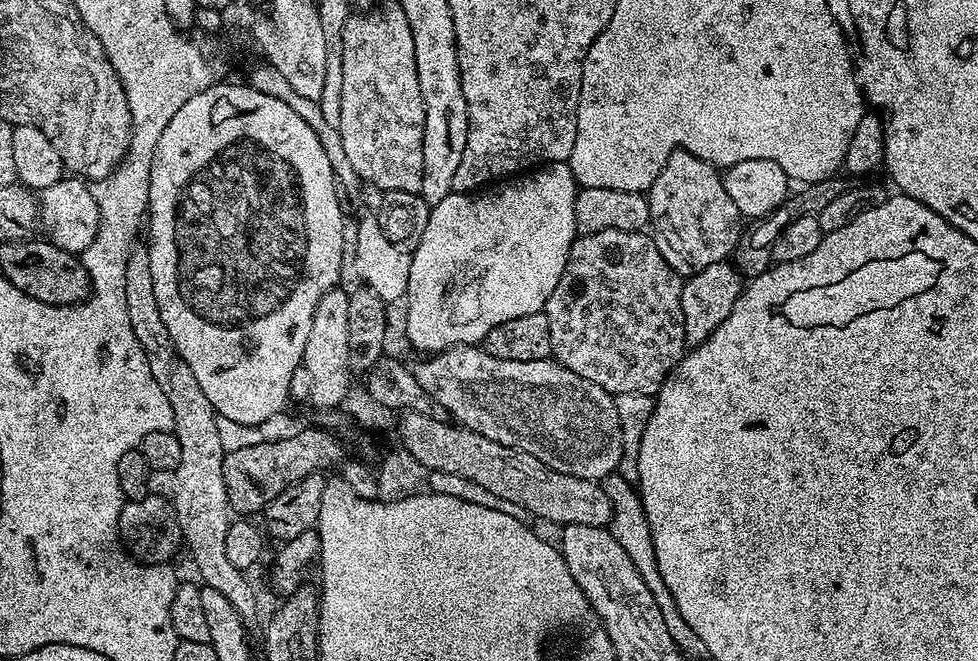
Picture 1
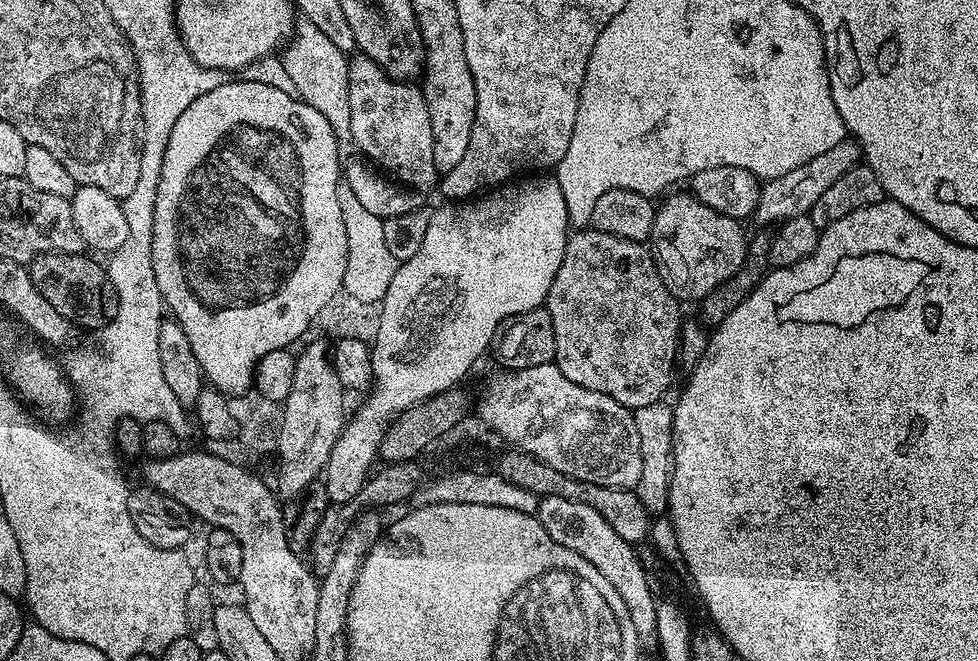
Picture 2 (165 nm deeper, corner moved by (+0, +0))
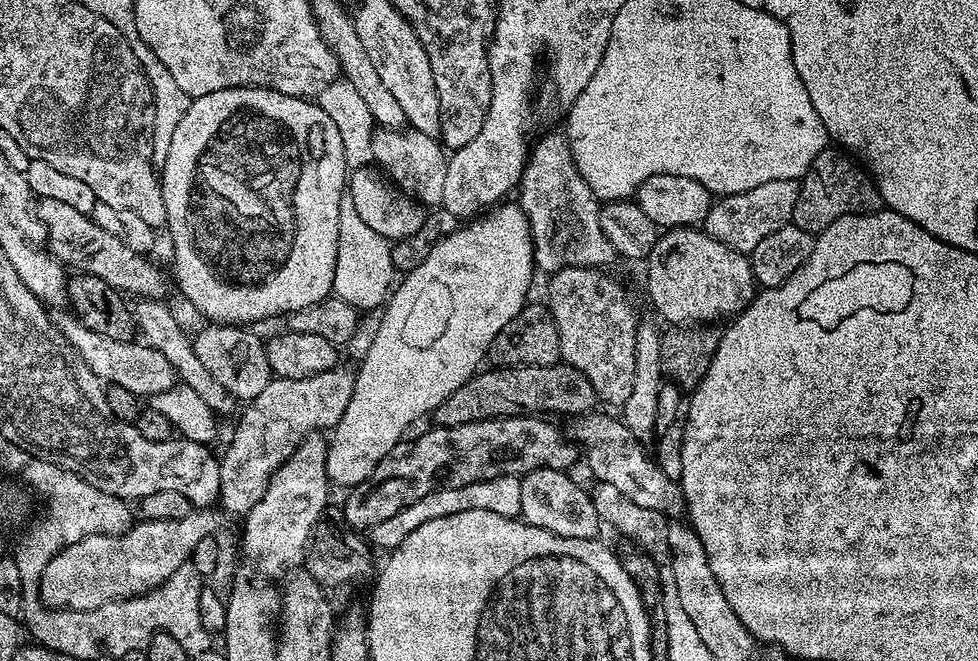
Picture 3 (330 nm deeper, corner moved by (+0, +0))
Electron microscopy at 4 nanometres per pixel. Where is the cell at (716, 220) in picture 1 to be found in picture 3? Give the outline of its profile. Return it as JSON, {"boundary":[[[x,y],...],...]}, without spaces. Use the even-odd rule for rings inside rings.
{"boundary":[[[699,227],[669,228],[657,235],[654,250],[646,257],[648,264],[648,296],[656,312],[672,326],[708,326],[720,322],[723,316],[735,317],[752,301],[758,285],[752,279],[752,261],[743,252],[735,252],[730,246],[710,238]]]}

